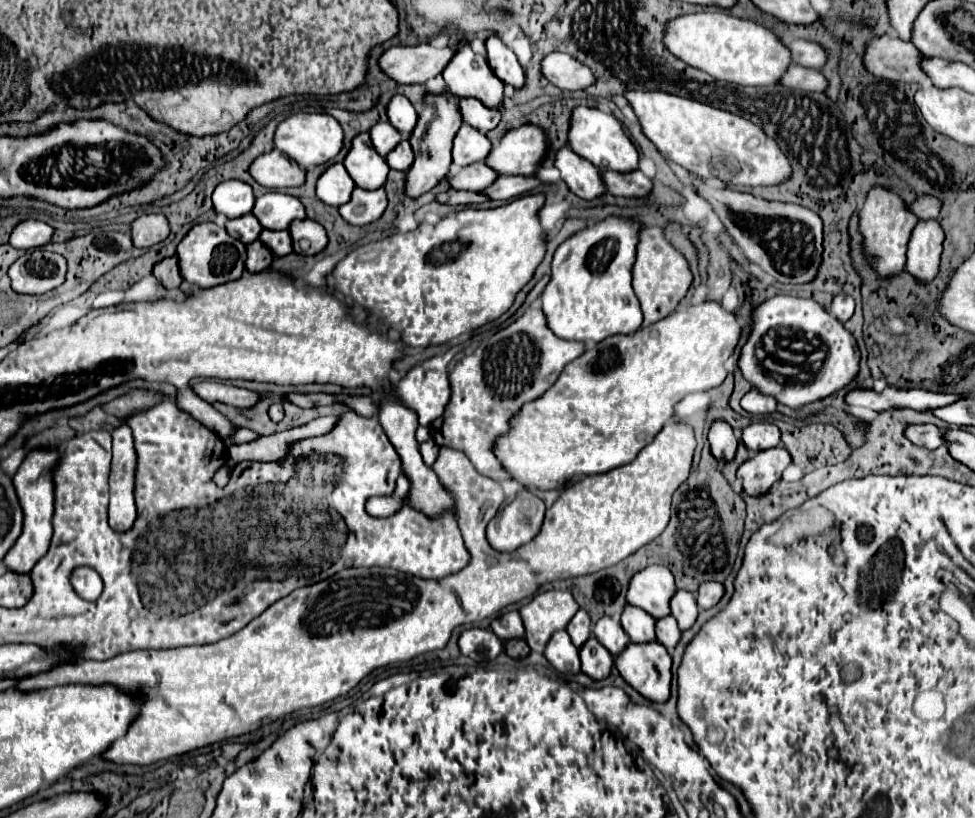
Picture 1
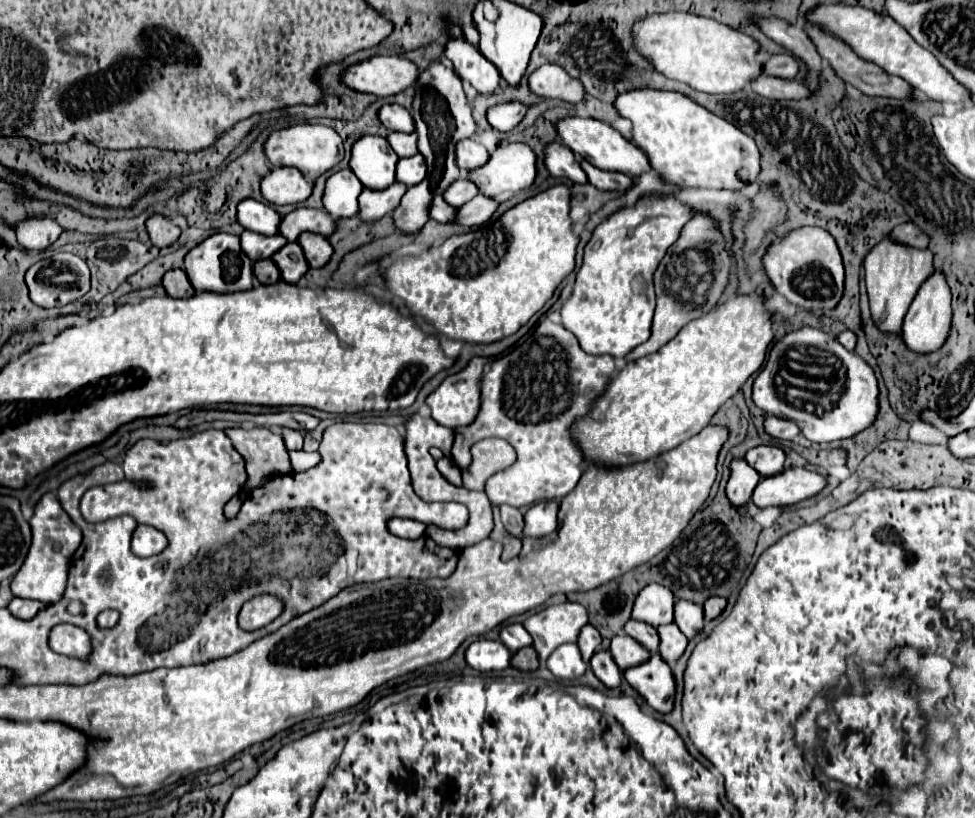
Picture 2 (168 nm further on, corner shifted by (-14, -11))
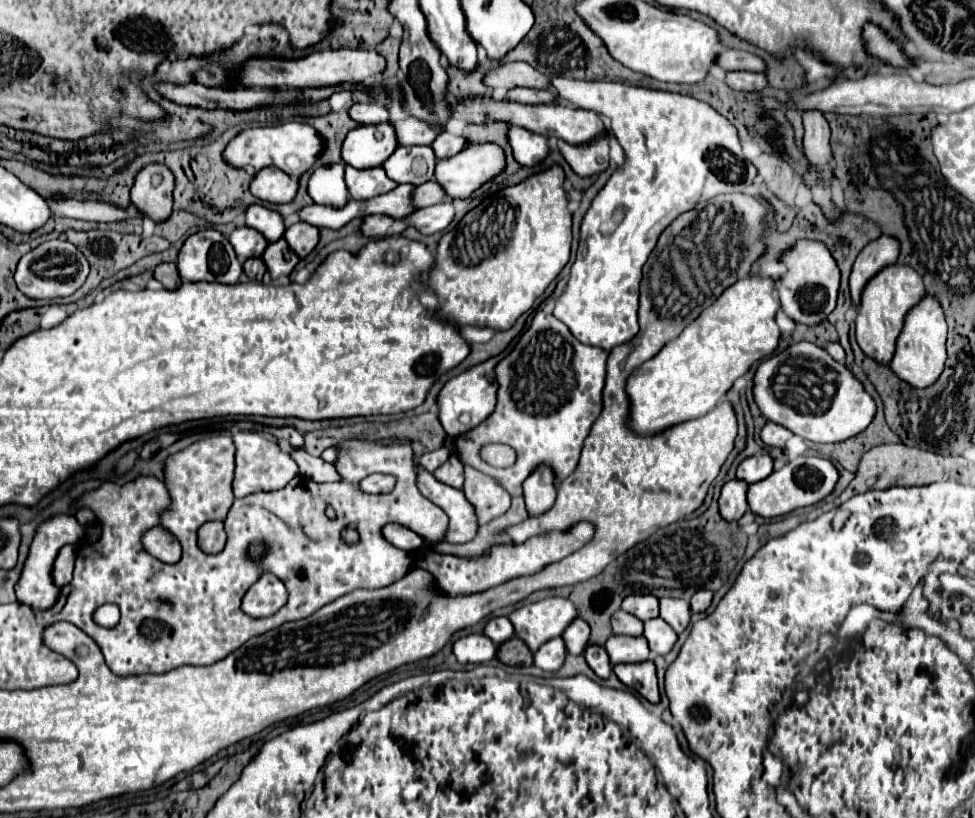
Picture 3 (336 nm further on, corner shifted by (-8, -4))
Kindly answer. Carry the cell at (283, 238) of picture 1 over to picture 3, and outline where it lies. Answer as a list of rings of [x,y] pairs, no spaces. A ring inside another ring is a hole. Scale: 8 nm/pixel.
[[[279,239],[275,243],[269,243],[269,247],[265,249],[263,257],[261,257],[271,273],[273,279],[277,277],[289,277],[291,271],[295,269],[295,265],[299,263],[297,255],[291,251],[291,247],[287,245],[285,239]]]

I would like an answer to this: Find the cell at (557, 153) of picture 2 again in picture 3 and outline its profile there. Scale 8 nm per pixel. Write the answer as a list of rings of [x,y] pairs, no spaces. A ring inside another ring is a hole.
[[[521,127],[509,129],[509,143],[513,147],[515,159],[525,167],[539,165],[551,151],[543,135],[533,135],[533,131],[525,131]]]

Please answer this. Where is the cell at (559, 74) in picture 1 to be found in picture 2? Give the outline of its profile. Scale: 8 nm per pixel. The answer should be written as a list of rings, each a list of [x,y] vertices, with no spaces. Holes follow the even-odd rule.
[[[545,64],[529,74],[527,86],[535,96],[541,98],[559,98],[563,102],[579,102],[583,98],[583,86],[575,78],[567,78],[565,70],[559,66]]]

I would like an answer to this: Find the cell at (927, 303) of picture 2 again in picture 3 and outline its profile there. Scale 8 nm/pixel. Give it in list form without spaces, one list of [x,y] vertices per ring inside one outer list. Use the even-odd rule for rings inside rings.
[[[925,295],[909,315],[905,315],[905,327],[901,329],[901,337],[897,337],[897,351],[891,359],[891,369],[899,379],[909,383],[911,387],[929,387],[937,381],[945,365],[945,339],[947,339],[947,323],[941,311],[941,303],[933,299],[933,295]]]

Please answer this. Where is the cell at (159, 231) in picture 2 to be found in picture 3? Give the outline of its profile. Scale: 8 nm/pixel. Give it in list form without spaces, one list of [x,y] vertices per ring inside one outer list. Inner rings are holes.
[[[147,165],[135,179],[131,189],[131,201],[137,211],[155,221],[163,223],[171,217],[173,207],[173,175],[165,165]]]

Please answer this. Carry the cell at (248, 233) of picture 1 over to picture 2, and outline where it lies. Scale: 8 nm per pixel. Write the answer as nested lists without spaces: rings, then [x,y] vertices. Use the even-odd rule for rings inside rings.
[[[245,230],[241,234],[241,248],[251,258],[251,262],[257,262],[261,258],[271,258],[285,244],[287,244],[287,240],[281,234],[263,236],[263,234],[257,234],[257,232],[251,232],[251,230]]]

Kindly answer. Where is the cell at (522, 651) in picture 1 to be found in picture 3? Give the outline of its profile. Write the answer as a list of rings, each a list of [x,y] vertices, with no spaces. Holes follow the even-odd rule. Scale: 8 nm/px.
[[[513,637],[499,645],[497,659],[505,665],[533,665],[533,653],[519,637]]]

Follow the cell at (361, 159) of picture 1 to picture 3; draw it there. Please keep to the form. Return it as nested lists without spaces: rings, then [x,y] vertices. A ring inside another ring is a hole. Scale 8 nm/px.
[[[393,123],[361,125],[347,133],[343,141],[343,161],[355,169],[381,167],[397,149]]]

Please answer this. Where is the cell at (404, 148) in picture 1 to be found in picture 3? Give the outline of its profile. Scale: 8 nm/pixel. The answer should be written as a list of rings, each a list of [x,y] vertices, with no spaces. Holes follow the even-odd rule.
[[[397,147],[383,163],[383,169],[397,183],[421,185],[433,179],[435,155],[431,147]]]

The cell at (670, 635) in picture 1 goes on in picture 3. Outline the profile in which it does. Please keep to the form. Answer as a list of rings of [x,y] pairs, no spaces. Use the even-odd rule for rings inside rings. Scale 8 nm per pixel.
[[[661,617],[645,621],[643,635],[649,641],[649,649],[653,655],[667,655],[677,641],[677,633]]]

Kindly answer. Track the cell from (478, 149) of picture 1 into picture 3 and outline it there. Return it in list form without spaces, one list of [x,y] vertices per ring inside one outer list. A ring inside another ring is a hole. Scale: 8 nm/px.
[[[443,131],[443,133],[437,135],[437,139],[433,141],[431,147],[433,147],[433,151],[439,159],[449,159],[449,157],[461,153],[465,145],[467,145],[465,137],[457,137],[457,135],[451,135],[451,133]]]

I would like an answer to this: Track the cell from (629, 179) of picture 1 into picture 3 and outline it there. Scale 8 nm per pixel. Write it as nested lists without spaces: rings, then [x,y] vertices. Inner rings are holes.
[[[597,139],[589,145],[569,145],[559,141],[559,151],[579,177],[599,175],[609,167],[609,139]]]

